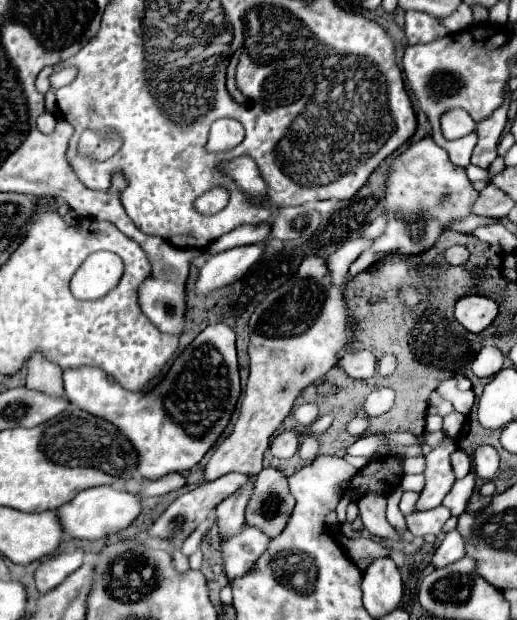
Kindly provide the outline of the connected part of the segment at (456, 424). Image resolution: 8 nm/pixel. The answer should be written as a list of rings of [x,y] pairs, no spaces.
[[[451,412],[451,414],[447,414],[447,416],[443,418],[443,432],[445,432],[447,436],[455,438],[455,436],[459,435],[465,420],[466,417],[463,416],[463,414],[459,414],[459,412]]]

